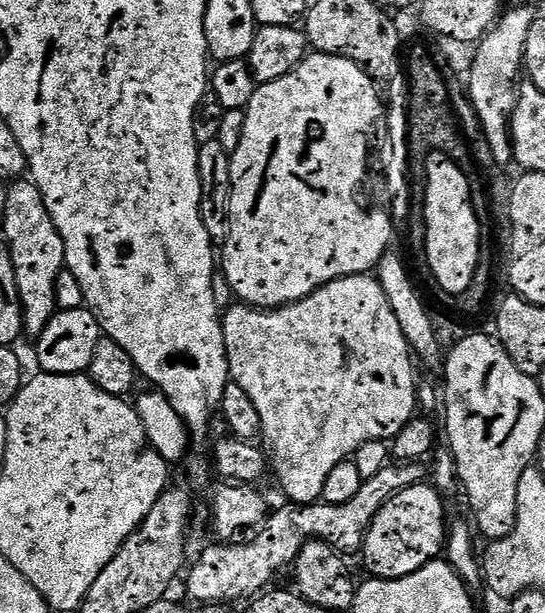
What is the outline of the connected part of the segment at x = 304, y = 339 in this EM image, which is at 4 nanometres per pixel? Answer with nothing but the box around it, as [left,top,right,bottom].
[221,274,419,504]

